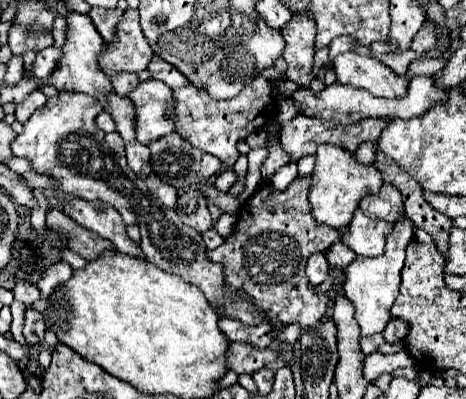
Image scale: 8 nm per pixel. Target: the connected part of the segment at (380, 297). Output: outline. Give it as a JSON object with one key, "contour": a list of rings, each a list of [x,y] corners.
{"contour":[[[399,214],[399,218],[393,222],[393,230],[385,238],[385,252],[381,256],[365,258],[359,256],[355,258],[347,268],[345,268],[345,294],[351,298],[355,304],[355,320],[359,322],[361,336],[369,336],[375,332],[383,332],[387,322],[391,320],[391,304],[397,298],[397,290],[401,284],[401,270],[405,264],[405,246],[413,238],[413,222],[407,218],[407,214]]]}

